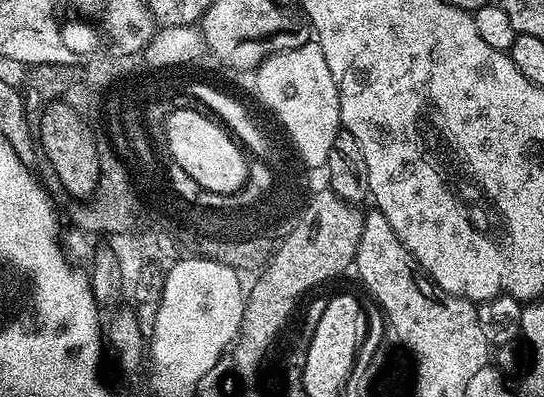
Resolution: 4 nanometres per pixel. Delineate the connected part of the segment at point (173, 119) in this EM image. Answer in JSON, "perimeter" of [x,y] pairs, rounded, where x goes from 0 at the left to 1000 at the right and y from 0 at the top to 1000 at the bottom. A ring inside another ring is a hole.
{"perimeter":[[[368,272],[322,275],[320,285],[311,297],[305,292],[300,305],[303,355],[311,363],[313,390],[318,393],[316,413],[344,431],[346,441],[381,481],[436,486],[449,474],[458,406],[449,395],[452,388],[445,368],[430,353],[421,325],[390,292],[379,290]]]}

